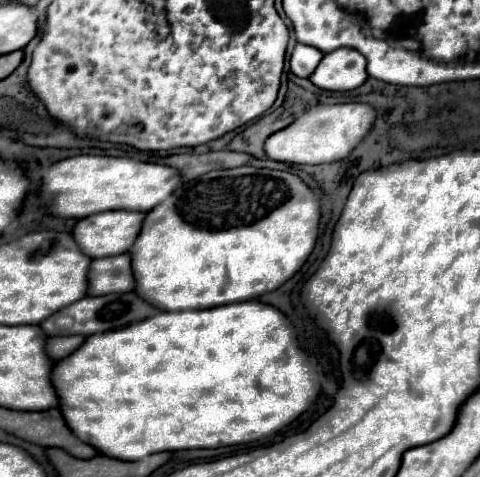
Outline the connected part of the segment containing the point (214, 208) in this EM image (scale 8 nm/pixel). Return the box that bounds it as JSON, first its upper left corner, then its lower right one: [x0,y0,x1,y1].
[128,165,320,311]

